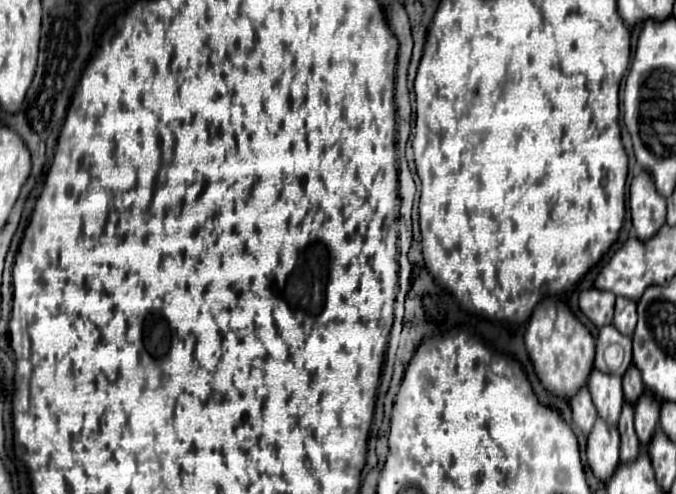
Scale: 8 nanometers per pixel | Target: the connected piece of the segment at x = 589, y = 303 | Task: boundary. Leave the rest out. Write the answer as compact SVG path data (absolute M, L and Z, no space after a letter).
M594 287L584 289L580 293L580 309L594 325L602 327L606 323L612 323L614 299L616 295L610 295L610 291L598 291Z

